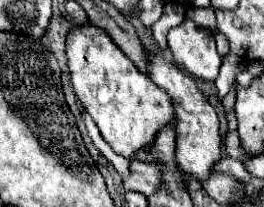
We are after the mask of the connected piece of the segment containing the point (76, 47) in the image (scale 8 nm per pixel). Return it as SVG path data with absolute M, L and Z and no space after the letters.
M91 23L71 27L67 33L67 61L73 89L81 105L93 117L103 139L117 155L127 159L135 157L137 151L155 139L157 131L165 123L173 121L175 111L169 95L141 73L103 29Z

